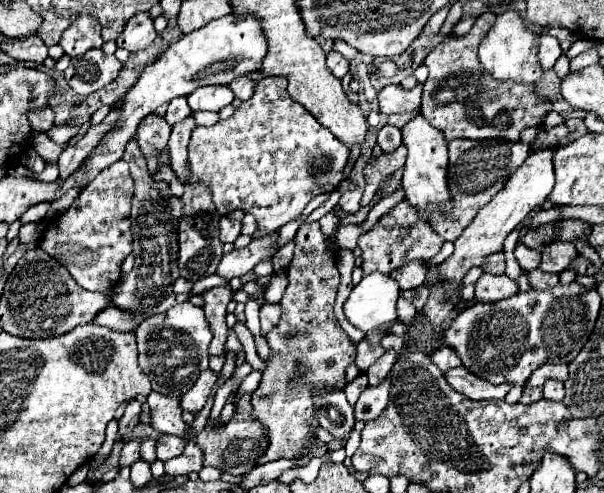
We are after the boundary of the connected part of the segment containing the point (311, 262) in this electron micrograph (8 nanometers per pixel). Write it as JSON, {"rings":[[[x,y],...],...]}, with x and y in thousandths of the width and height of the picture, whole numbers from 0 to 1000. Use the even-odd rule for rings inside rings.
{"rings":[[[525,448],[502,452],[488,477],[488,513],[475,542],[478,578],[465,606],[465,647],[462,655],[442,675],[442,692],[449,700],[449,728],[442,732],[442,748],[435,753],[435,773],[429,789],[419,797],[419,838],[429,854],[435,854],[445,886],[445,907],[439,923],[429,931],[429,943],[465,931],[465,927],[488,927],[502,903],[522,886],[518,862],[522,838],[515,838],[515,789],[518,781],[555,781],[555,789],[568,789],[568,757],[578,744],[578,684],[558,655],[551,639],[555,590],[561,582],[561,550],[555,538],[551,509],[538,497],[538,477]],[[488,732],[502,732],[502,757],[488,757]]]}

